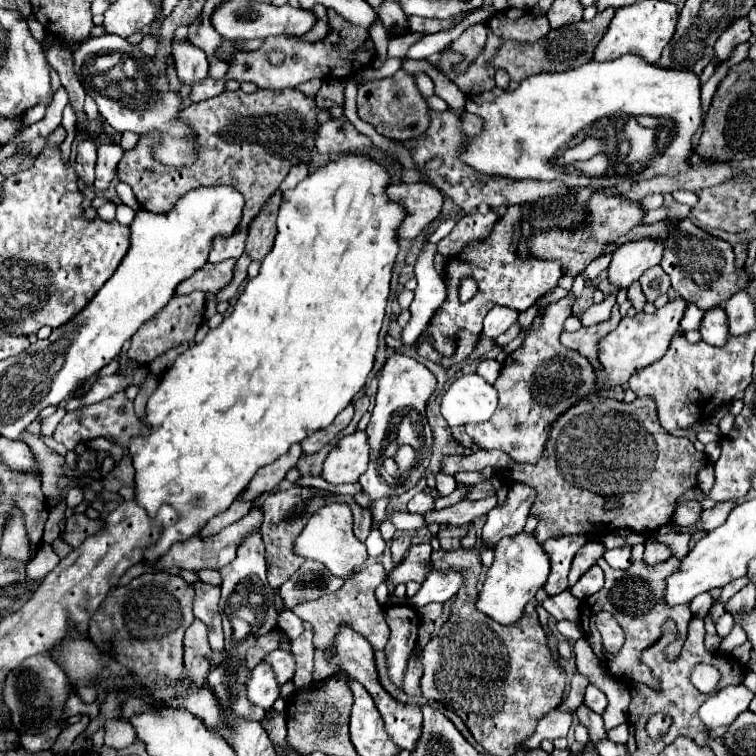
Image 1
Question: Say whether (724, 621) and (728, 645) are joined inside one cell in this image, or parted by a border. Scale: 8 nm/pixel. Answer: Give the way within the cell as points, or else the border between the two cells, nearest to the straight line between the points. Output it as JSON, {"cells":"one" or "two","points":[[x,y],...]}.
{"cells":"two","points":[[723,638],[728,636],[728,634],[732,632],[732,628],[734,628],[734,624],[737,619]]}

